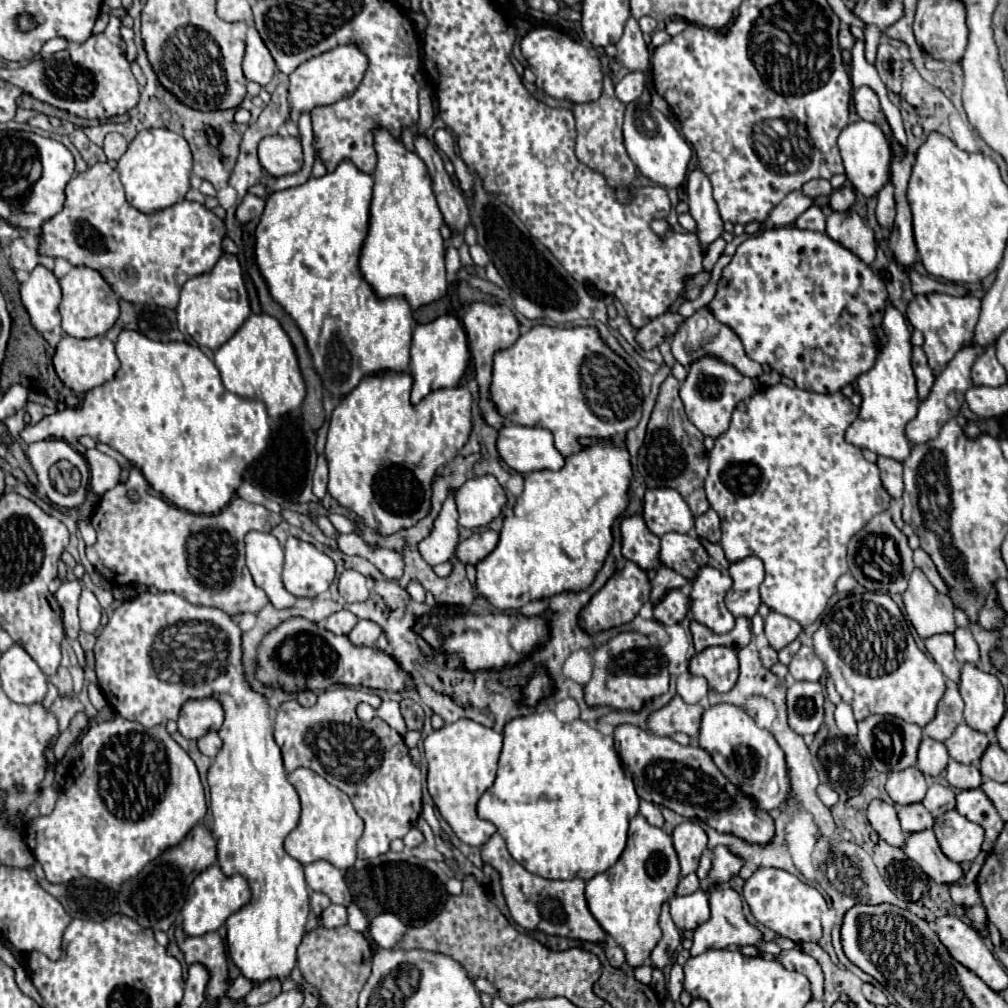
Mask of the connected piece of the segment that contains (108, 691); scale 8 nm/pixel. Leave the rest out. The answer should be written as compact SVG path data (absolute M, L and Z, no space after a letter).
M142 593L132 601L122 603L108 625L96 639L96 673L98 685L108 703L130 721L144 727L166 725L178 719L178 711L186 699L214 697L224 709L224 723L218 731L222 749L208 769L210 809L214 815L212 835L218 841L218 863L226 875L240 873L248 879L252 901L228 917L228 951L242 975L252 981L278 977L284 981L296 965L296 949L302 941L306 919L310 913L310 897L304 881L304 867L284 851L284 839L298 825L300 801L290 785L280 747L274 739L270 703L262 693L256 693L246 681L242 665L242 631L234 617L222 609L190 605L176 593Z

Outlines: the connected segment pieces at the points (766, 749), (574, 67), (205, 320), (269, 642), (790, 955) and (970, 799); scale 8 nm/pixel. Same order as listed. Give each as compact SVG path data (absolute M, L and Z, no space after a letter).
M728 703L708 705L702 713L698 745L708 751L722 775L744 795L748 795L756 803L756 807L768 813L784 803L788 795L784 753L778 747L774 735L766 729L760 729L754 719L740 707Z
M540 27L522 39L522 55L536 75L536 85L546 95L572 103L590 103L602 95L602 63L594 47L584 47L568 35L560 35L558 29Z
M224 253L212 267L210 275L202 273L186 281L182 287L176 313L178 313L178 327L184 335L194 337L198 345L210 347L214 351L216 347L222 347L250 315L248 293L238 259L232 253Z
M292 617L270 631L258 647L258 679L268 685L280 685L288 693L302 689L324 691L334 683L364 685L384 691L404 691L412 677L384 651L376 647L356 647L346 635L334 635L322 625L304 617Z
M792 949L792 951L782 953L778 957L778 961L782 961L788 969L796 969L796 971L800 971L800 973L804 973L808 977L814 999L824 997L824 973L822 973L822 969L820 969L820 965L818 965L818 961L814 957Z
M980 789L958 791L956 793L956 811L960 811L960 815L964 815L968 821L978 823L980 827L984 827L986 839L984 839L982 849L988 853L992 849L998 833L1004 827L1004 821L996 813L990 799Z

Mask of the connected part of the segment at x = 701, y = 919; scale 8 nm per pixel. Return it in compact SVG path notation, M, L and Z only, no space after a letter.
M698 889L692 895L670 899L670 915L680 931L700 927L710 919L708 895Z

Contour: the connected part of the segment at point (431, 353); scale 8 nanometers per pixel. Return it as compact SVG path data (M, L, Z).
M440 315L430 323L416 325L412 335L412 349L410 349L410 371L414 377L412 403L418 403L434 389L456 387L466 371L468 359L470 359L470 351L468 351L466 331L456 317Z

